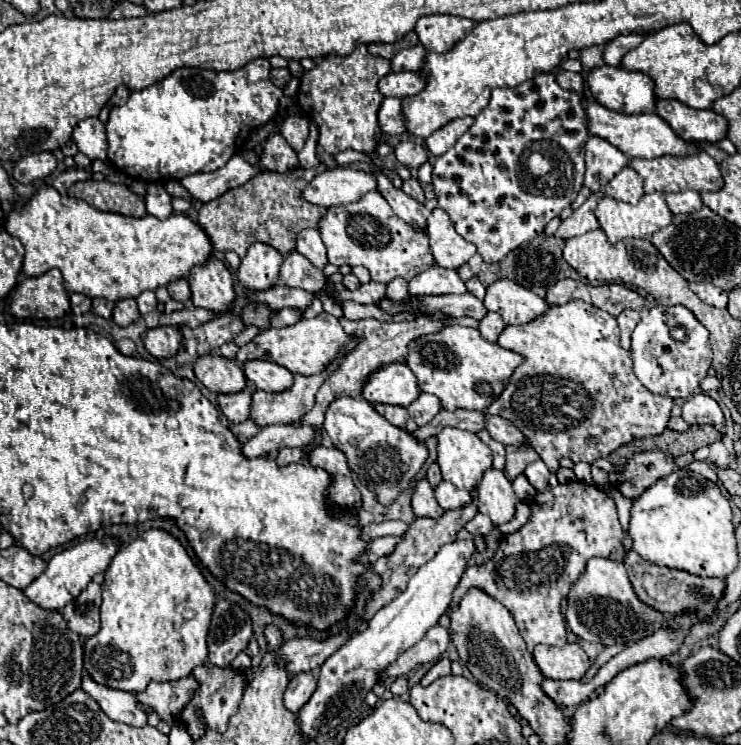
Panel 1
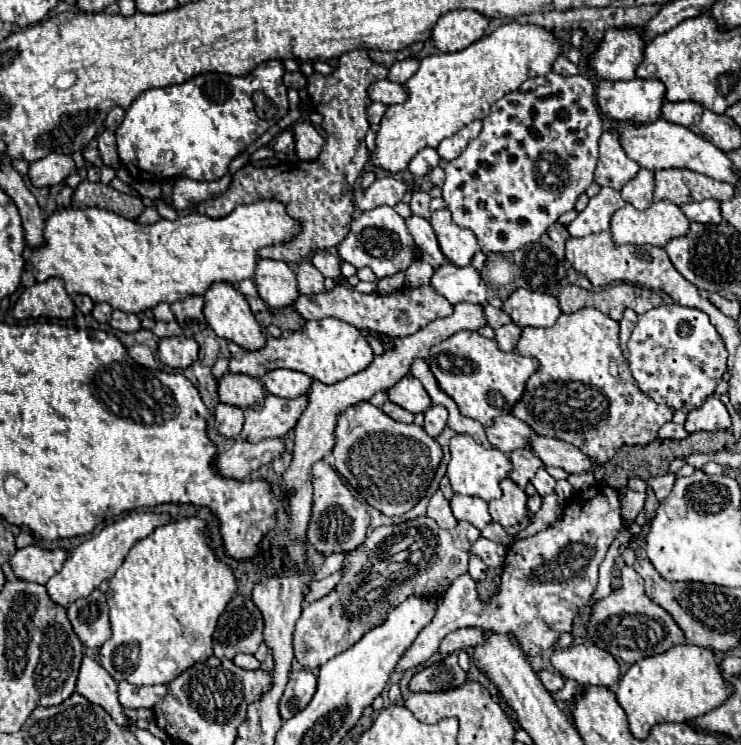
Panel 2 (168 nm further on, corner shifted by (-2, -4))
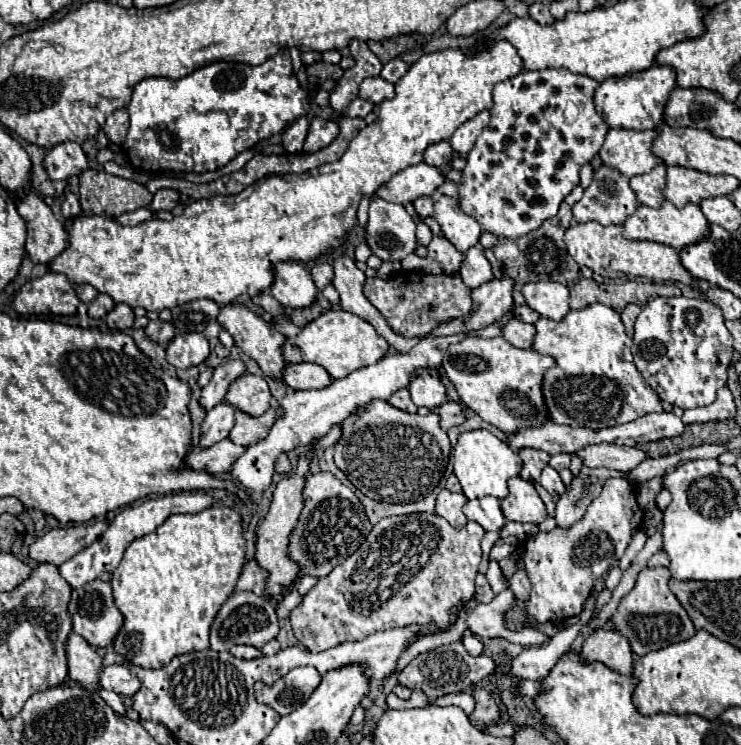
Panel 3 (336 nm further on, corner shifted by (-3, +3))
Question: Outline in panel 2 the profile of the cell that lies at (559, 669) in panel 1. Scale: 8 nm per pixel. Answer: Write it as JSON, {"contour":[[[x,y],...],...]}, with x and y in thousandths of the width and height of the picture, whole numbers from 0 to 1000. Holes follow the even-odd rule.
{"contour":[[[804,866],[750,868],[742,879],[745,895],[761,909],[788,919],[829,919],[834,917],[834,890],[821,874]]]}

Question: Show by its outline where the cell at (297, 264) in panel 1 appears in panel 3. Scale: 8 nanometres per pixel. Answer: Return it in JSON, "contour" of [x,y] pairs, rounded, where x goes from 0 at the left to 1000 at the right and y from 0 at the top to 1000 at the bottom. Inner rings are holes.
{"contour":[[[428,352],[422,360],[420,360],[420,370],[422,370],[422,379],[430,389],[436,389],[441,381],[449,379],[449,357],[441,354],[441,352]]]}

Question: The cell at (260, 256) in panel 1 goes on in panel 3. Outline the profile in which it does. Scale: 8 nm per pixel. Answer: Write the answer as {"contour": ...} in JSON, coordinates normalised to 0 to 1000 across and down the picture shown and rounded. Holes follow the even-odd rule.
{"contour":[[[379,352],[371,357],[366,397],[385,413],[414,413],[425,405],[428,384],[420,365],[404,352]]]}

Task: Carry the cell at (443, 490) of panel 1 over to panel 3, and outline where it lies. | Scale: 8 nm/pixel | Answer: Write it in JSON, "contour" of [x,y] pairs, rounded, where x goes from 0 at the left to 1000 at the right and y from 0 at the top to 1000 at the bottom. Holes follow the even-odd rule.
{"contour":[[[665,666],[633,671],[625,679],[625,685],[633,698],[649,703],[655,711],[663,711],[663,714],[673,714],[684,703],[684,695],[676,687],[676,677]]]}

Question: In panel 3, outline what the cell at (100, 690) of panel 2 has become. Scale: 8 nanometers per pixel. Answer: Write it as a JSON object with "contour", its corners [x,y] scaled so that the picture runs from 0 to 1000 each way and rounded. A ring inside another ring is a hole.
{"contour":[[[93,851],[88,862],[88,878],[90,878],[90,894],[93,907],[109,918],[117,926],[126,926],[134,921],[131,905],[136,905],[136,881],[107,854]]]}

